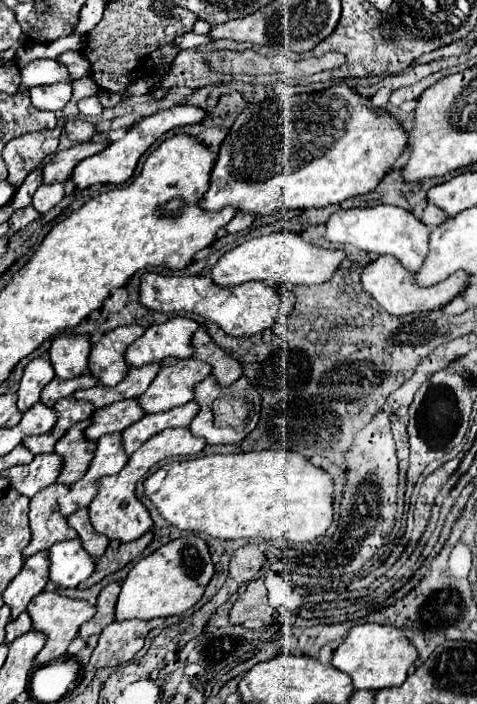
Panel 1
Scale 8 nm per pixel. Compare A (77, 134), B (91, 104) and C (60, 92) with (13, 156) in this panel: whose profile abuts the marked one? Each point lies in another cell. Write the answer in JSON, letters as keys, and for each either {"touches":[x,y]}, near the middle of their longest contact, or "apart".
{"A":{"touches":[69,118]},"B":{"touches":[78,109]},"C":{"touches":[64,106]}}

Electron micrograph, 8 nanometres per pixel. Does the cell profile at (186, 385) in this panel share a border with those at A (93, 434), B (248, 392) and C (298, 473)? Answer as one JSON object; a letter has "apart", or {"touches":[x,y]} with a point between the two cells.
{"A":{"touches":[140,406]},"B":{"touches":[196,384]},"C":"apart"}

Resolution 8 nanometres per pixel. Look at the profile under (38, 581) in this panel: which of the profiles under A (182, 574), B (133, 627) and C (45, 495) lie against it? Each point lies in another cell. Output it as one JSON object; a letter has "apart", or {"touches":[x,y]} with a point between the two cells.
{"A":"apart","B":"apart","C":{"touches":[35,553]}}

